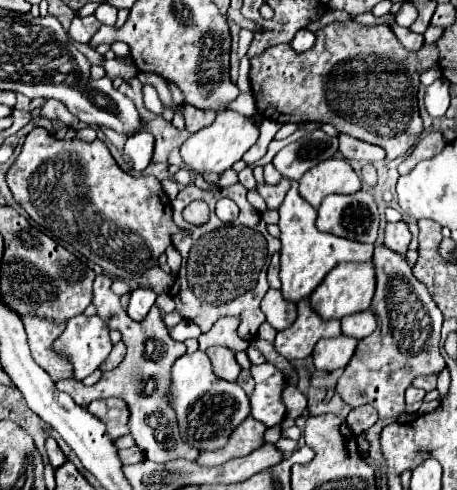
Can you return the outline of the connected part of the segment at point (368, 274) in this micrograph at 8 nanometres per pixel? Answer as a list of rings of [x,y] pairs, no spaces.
[[[366,261],[366,263],[340,263],[318,285],[318,291],[314,291],[310,295],[310,305],[322,321],[342,319],[346,315],[354,315],[354,313],[366,311],[370,307],[370,301],[372,301],[372,295],[374,295],[374,285],[376,285],[374,267],[372,267],[370,261]]]

